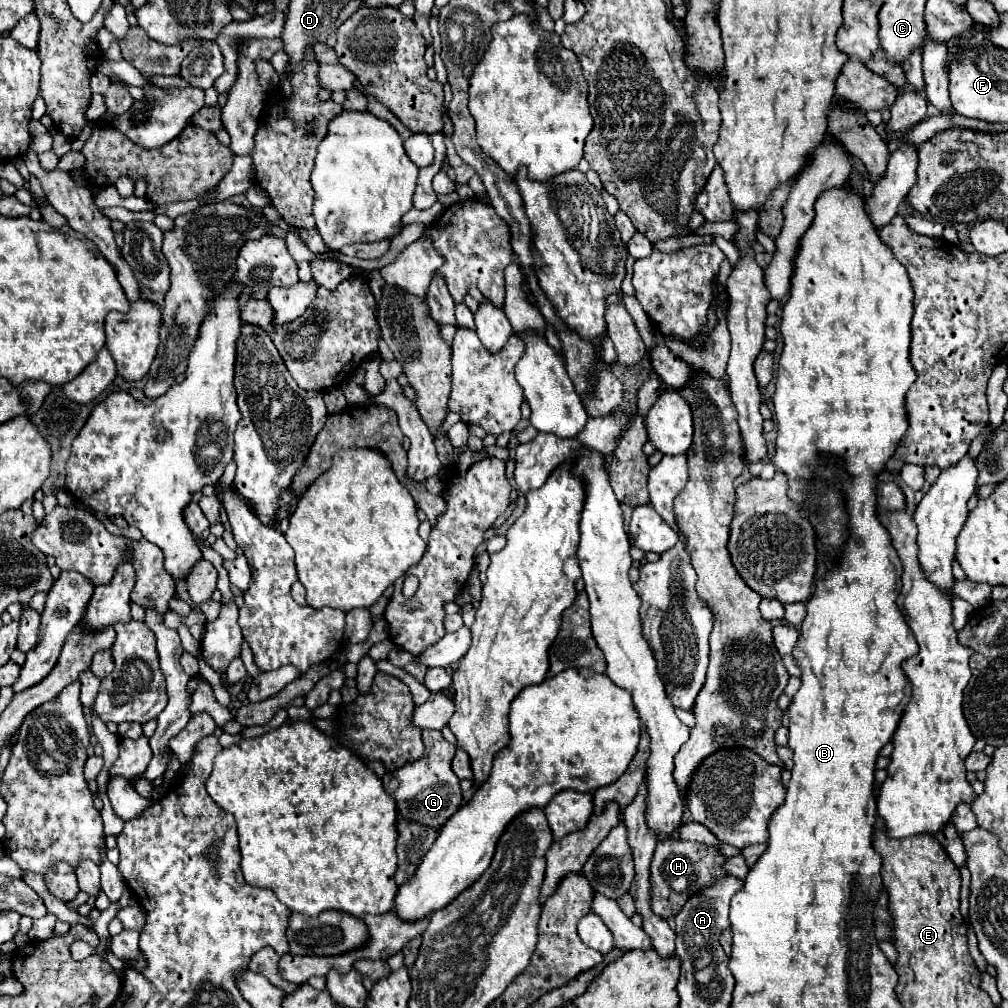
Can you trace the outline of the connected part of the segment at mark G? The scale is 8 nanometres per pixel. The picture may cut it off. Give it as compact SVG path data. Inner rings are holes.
M424 730L422 742L424 742L422 758L408 766L402 766L400 770L396 770L396 774L390 774L390 782L386 784L386 788L396 798L398 810L404 814L404 818L416 820L424 826L440 828L462 806L460 780L452 772L452 758L456 746L448 744L440 730Z

